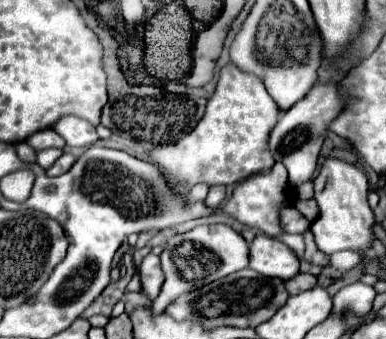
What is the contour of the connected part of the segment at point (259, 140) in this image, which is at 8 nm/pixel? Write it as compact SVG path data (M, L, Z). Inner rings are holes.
M230 62L220 70L216 90L196 128L178 142L152 148L148 160L160 168L170 188L176 192L180 192L180 186L194 186L200 182L210 186L236 184L244 178L268 172L274 166L274 158L266 148L266 136L278 122L278 116L278 104L266 92L262 80Z

